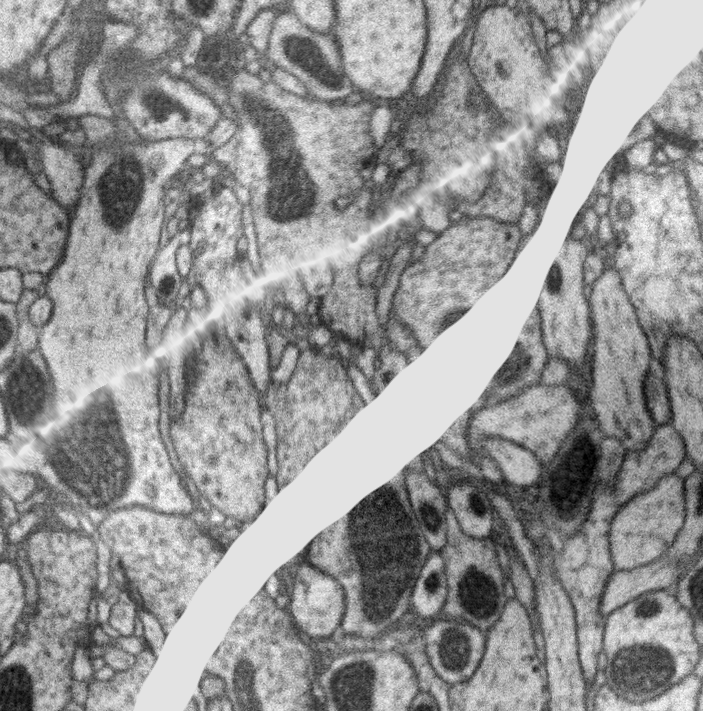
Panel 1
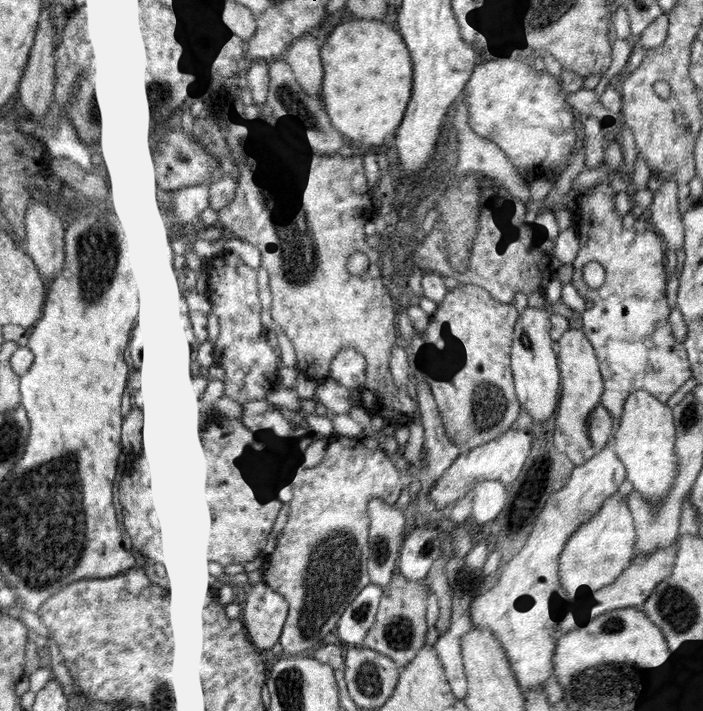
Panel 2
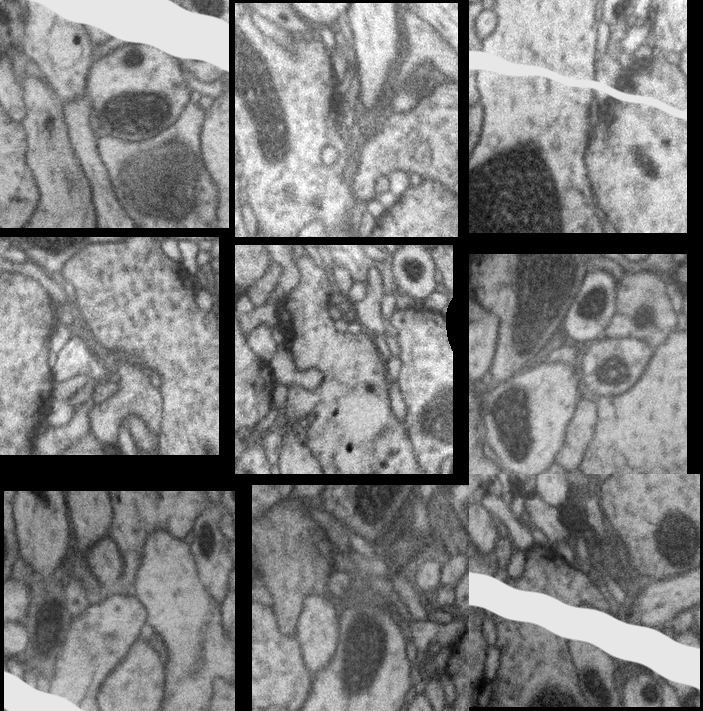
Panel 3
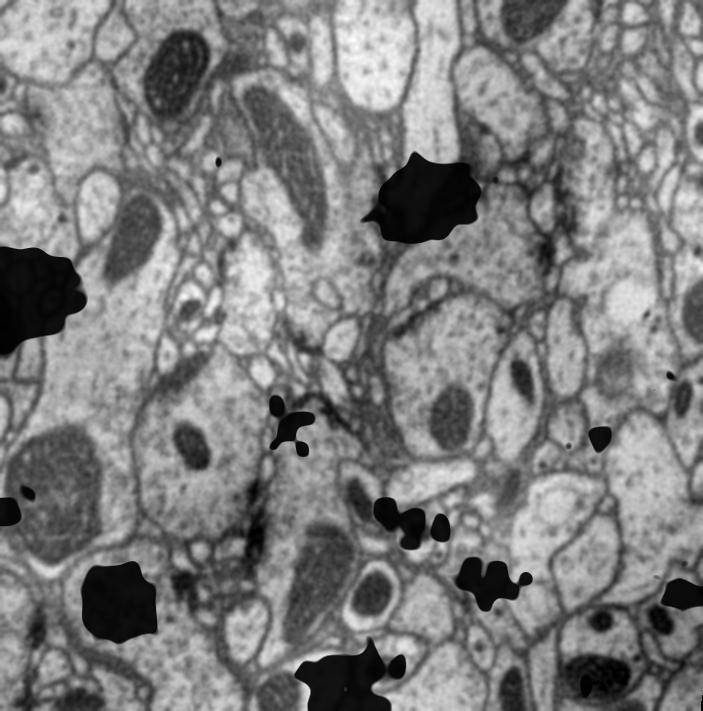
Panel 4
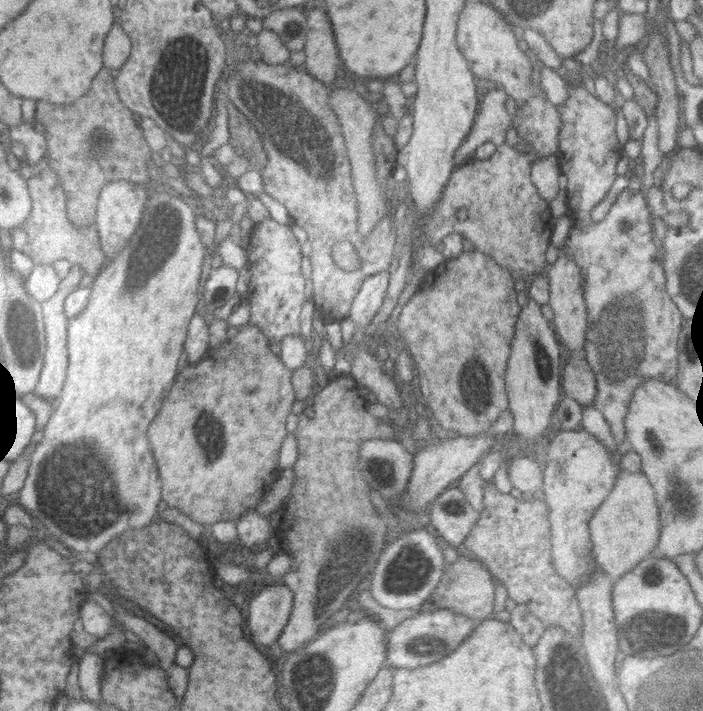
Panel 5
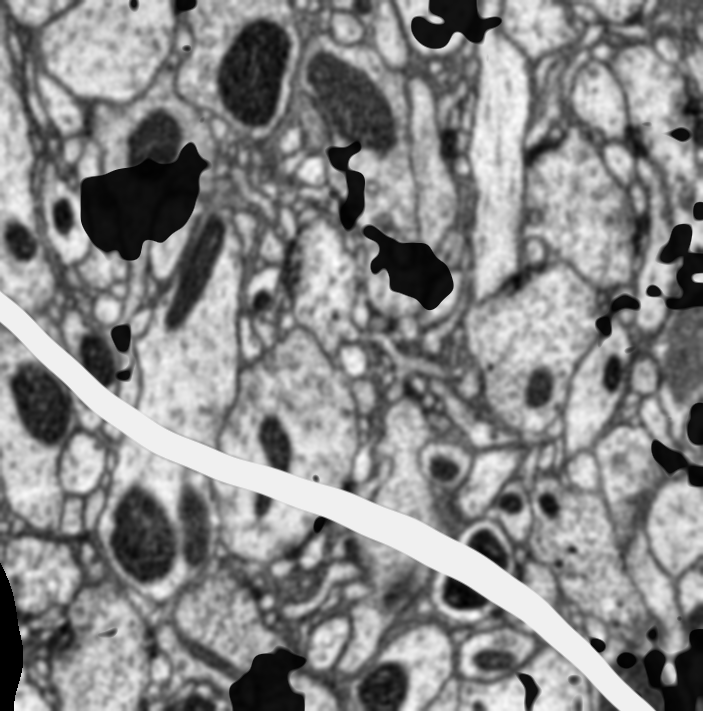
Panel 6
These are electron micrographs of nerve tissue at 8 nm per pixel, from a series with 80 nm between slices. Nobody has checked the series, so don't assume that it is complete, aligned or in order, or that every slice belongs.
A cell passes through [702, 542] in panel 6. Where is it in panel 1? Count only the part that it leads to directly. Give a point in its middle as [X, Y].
[644, 530]

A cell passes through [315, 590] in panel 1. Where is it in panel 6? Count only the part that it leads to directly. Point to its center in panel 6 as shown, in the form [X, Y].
[329, 637]

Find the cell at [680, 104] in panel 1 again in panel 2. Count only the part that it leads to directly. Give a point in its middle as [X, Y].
[654, 125]

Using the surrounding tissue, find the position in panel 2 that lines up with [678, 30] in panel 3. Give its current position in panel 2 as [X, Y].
[247, 382]

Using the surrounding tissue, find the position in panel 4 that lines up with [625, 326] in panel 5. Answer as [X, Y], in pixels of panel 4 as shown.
[622, 361]

